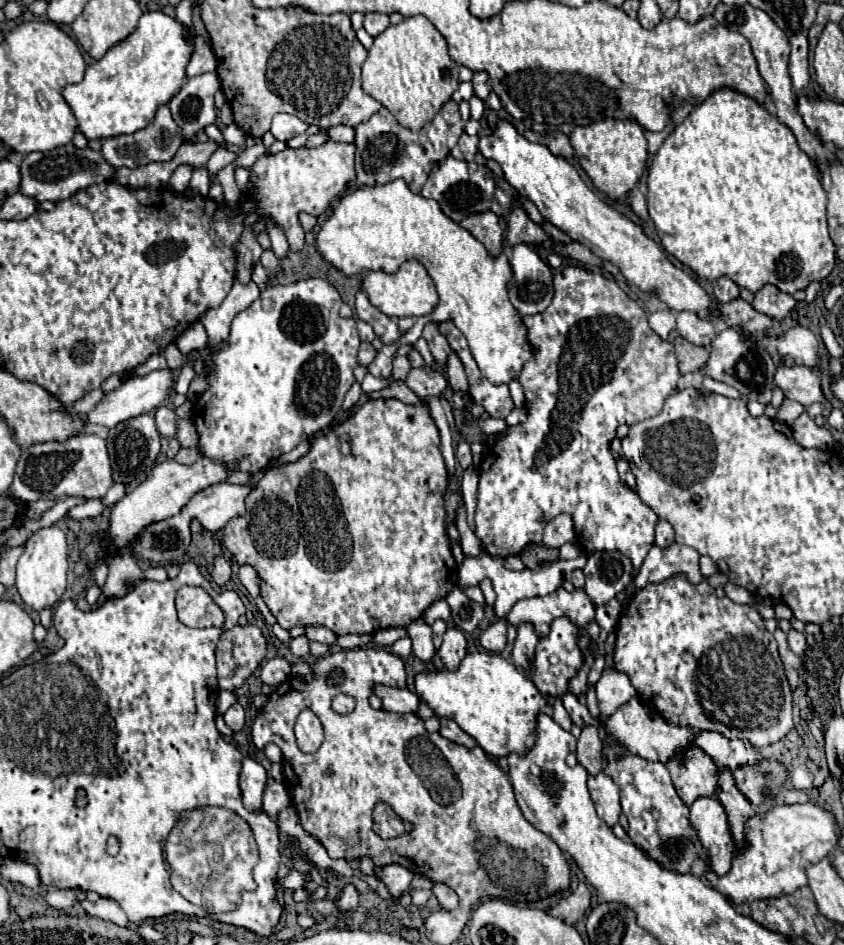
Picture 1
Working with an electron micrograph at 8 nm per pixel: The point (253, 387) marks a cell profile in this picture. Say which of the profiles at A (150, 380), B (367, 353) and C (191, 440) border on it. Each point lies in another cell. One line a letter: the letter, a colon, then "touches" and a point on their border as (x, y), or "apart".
A: apart
B: touches (357, 353)
C: touches (196, 430)

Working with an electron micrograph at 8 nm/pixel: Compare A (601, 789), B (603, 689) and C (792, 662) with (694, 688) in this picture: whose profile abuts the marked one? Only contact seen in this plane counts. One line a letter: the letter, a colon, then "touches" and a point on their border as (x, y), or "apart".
A: apart
B: touches (629, 679)
C: touches (782, 662)

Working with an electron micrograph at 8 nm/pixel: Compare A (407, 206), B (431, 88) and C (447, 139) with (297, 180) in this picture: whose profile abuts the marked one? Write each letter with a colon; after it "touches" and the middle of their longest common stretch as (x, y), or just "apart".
A: touches (339, 198)
B: apart
C: touches (353, 166)

